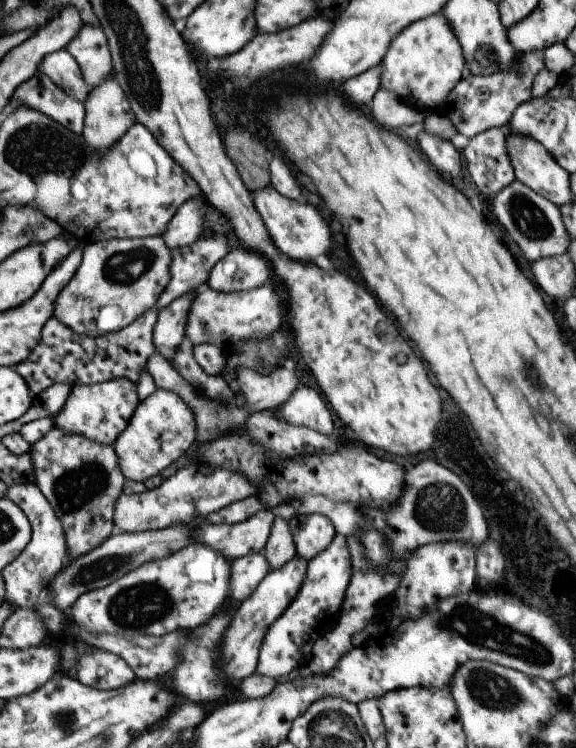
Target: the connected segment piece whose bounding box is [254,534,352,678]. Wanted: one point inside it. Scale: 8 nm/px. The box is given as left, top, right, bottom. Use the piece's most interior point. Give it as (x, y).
(287, 643)

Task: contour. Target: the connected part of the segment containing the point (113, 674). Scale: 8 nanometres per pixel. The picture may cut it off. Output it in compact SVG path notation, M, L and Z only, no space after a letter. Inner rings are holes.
M95 648L77 658L72 677L82 685L102 691L127 686L135 678L129 665L120 656Z

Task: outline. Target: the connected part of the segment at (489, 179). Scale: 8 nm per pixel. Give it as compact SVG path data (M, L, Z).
M505 127L488 128L468 140L460 156L479 192L493 196L514 181L514 172L505 150Z

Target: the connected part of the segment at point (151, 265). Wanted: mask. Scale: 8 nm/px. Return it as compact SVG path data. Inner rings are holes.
M151 236L143 238L122 238L95 241L86 245L81 256L81 264L77 272L63 286L54 302L53 317L75 334L95 337L112 333L125 328L145 310L154 308L157 296L169 284L169 264L171 264L171 249L165 246L163 238Z

